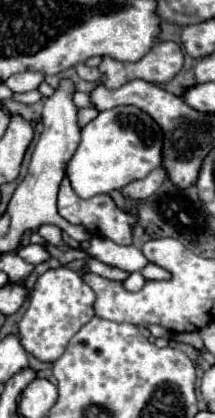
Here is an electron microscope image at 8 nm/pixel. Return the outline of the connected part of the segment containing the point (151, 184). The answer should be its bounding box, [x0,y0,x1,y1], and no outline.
[121,169,165,199]

